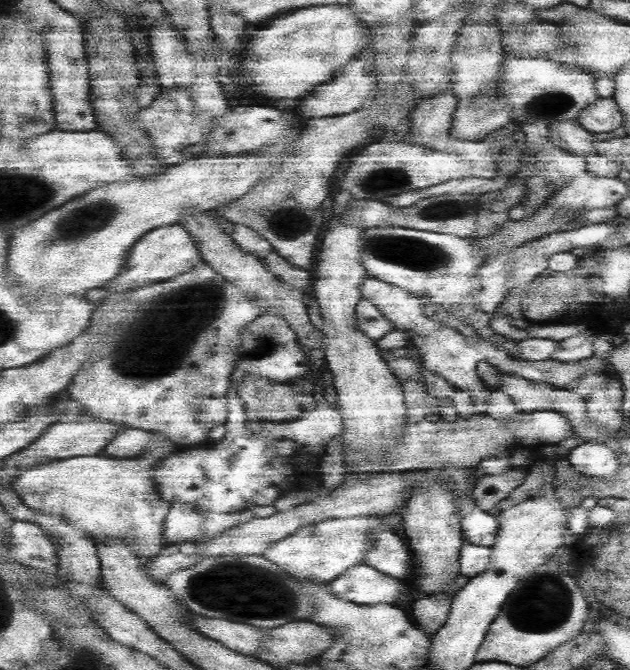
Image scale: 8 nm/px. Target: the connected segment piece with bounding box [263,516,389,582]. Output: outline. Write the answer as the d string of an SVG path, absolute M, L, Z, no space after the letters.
M376 516L322 520L318 524L299 528L298 532L278 542L272 542L263 554L268 560L288 570L297 578L306 578L312 582L328 582L346 572L350 566L363 562L367 544L370 542L369 530L376 527L389 528Z

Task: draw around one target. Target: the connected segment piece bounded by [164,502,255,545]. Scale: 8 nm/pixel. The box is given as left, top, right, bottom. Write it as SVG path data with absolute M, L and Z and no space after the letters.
M174 502L165 520L165 542L169 545L181 541L210 540L254 517L250 510L230 513L202 512L202 509L194 510L190 503Z

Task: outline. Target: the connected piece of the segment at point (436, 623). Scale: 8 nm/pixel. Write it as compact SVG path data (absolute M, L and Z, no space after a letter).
M428 596L428 598L420 598L412 606L414 622L424 632L434 635L448 620L450 607L451 601L448 597L440 596L440 598L436 598L435 596Z

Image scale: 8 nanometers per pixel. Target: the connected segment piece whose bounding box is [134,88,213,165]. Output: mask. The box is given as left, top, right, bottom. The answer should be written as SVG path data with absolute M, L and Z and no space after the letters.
M170 88L170 90L164 90L150 105L143 107L140 112L134 114L138 117L139 122L144 123L143 128L156 148L156 158L160 164L183 164L185 159L177 159L183 156L181 150L196 145L198 142L203 143L210 134L213 127L212 118L210 118L212 114L202 112L196 116L196 113L193 113L194 109L195 105L188 88L186 90Z

